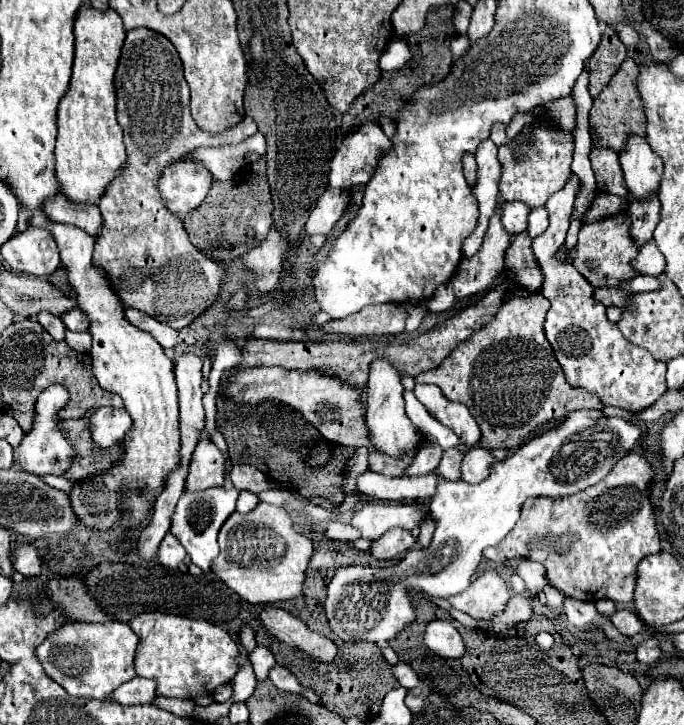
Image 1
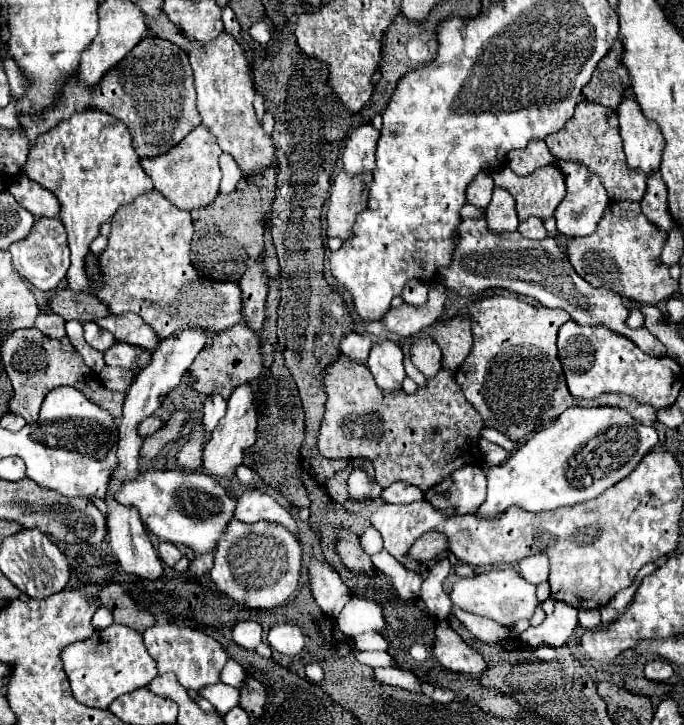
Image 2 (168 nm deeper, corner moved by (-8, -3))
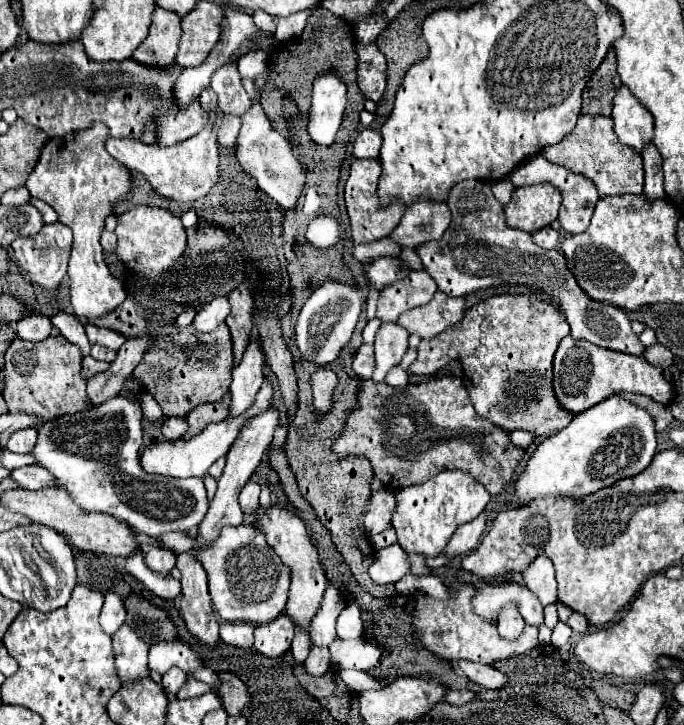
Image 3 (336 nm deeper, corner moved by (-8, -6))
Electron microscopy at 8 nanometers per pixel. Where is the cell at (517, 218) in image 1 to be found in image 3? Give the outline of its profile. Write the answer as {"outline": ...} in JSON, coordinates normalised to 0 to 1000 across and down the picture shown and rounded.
{"outline":[[[791,314],[788,320],[779,320],[776,328],[791,342],[814,342],[817,339],[817,320],[811,320],[808,314]]]}

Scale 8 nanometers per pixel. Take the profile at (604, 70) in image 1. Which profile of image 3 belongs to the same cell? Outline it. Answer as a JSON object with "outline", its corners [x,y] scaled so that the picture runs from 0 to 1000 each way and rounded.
{"outline":[[[887,72],[879,91],[870,97],[864,110],[852,124],[852,154],[893,160],[899,124],[908,121],[908,108],[902,102],[899,72]]]}

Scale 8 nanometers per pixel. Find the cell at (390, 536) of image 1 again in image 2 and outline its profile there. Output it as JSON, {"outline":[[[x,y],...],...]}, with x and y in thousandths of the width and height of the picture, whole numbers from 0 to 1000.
{"outline":[[[627,732],[618,741],[613,741],[607,746],[607,752],[601,754],[601,768],[607,768],[615,777],[633,774],[645,766],[651,766],[656,760],[656,743],[651,735],[639,735],[639,732]]]}

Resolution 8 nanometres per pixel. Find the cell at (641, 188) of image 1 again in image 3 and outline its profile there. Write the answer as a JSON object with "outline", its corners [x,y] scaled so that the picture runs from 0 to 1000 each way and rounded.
{"outline":[[[908,119],[896,138],[899,185],[928,210],[940,210],[940,204],[955,193],[955,160],[952,154],[934,143],[934,138],[920,127],[917,119]]]}

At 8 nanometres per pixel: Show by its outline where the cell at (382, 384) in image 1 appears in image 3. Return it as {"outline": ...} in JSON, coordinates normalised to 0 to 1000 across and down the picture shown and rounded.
{"outline":[[[557,447],[548,463],[548,513],[542,519],[548,527],[560,527],[566,513],[583,505],[589,488],[595,486],[595,466],[598,458],[583,447]]]}

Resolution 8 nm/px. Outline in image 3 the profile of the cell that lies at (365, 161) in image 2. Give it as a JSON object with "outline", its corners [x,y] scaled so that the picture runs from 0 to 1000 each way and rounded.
{"outline":[[[534,177],[516,196],[516,215],[525,221],[551,218],[554,204],[557,204],[557,185],[545,177]]]}

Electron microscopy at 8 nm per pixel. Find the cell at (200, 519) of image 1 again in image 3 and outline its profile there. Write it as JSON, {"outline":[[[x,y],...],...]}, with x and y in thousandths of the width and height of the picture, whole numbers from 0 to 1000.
{"outline":[[[162,549],[148,560],[95,571],[54,593],[48,629],[75,651],[110,695],[127,706],[151,706],[186,720],[209,737],[232,742],[244,734],[285,728],[306,703],[297,659],[218,657],[203,640],[206,557],[194,549]]]}

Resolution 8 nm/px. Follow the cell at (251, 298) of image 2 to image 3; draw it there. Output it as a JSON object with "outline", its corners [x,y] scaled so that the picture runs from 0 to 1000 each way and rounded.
{"outline":[[[352,392],[335,406],[335,419],[338,419],[338,433],[329,439],[338,466],[341,466],[341,488],[344,499],[352,497],[361,472],[367,469],[367,455],[370,455],[370,408],[364,394]]]}

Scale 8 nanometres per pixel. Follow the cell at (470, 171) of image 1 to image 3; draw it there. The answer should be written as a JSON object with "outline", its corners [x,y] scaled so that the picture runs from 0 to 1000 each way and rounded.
{"outline":[[[677,248],[662,257],[654,276],[662,295],[656,314],[648,328],[630,337],[610,339],[610,353],[618,370],[639,389],[639,397],[654,408],[683,408],[689,403],[730,394],[730,392],[762,392],[785,403],[803,406],[803,411],[823,428],[838,466],[861,469],[879,480],[940,491],[946,477],[934,472],[934,463],[923,455],[923,441],[914,428],[864,414],[852,397],[846,397],[841,381],[835,381],[826,353],[817,345],[794,345],[779,337],[773,320],[741,314],[735,303],[735,287],[724,276],[715,251]]]}

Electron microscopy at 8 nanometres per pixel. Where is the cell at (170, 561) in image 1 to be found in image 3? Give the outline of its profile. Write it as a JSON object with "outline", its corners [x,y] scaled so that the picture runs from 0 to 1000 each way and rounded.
{"outline":[[[221,756],[218,761],[212,761],[215,781],[235,792],[247,792],[250,783],[256,783],[256,772],[259,767],[247,756]]]}

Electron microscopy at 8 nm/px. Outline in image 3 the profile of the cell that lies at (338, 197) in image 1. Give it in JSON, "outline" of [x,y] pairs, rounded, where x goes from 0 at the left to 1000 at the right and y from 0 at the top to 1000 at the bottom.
{"outline":[[[516,221],[510,246],[504,251],[504,287],[513,306],[513,326],[519,337],[537,337],[545,331],[557,331],[569,326],[586,298],[592,295],[592,284],[586,279],[575,279],[569,287],[554,290],[554,273],[551,273],[551,248],[557,243],[557,226],[554,221]]]}

